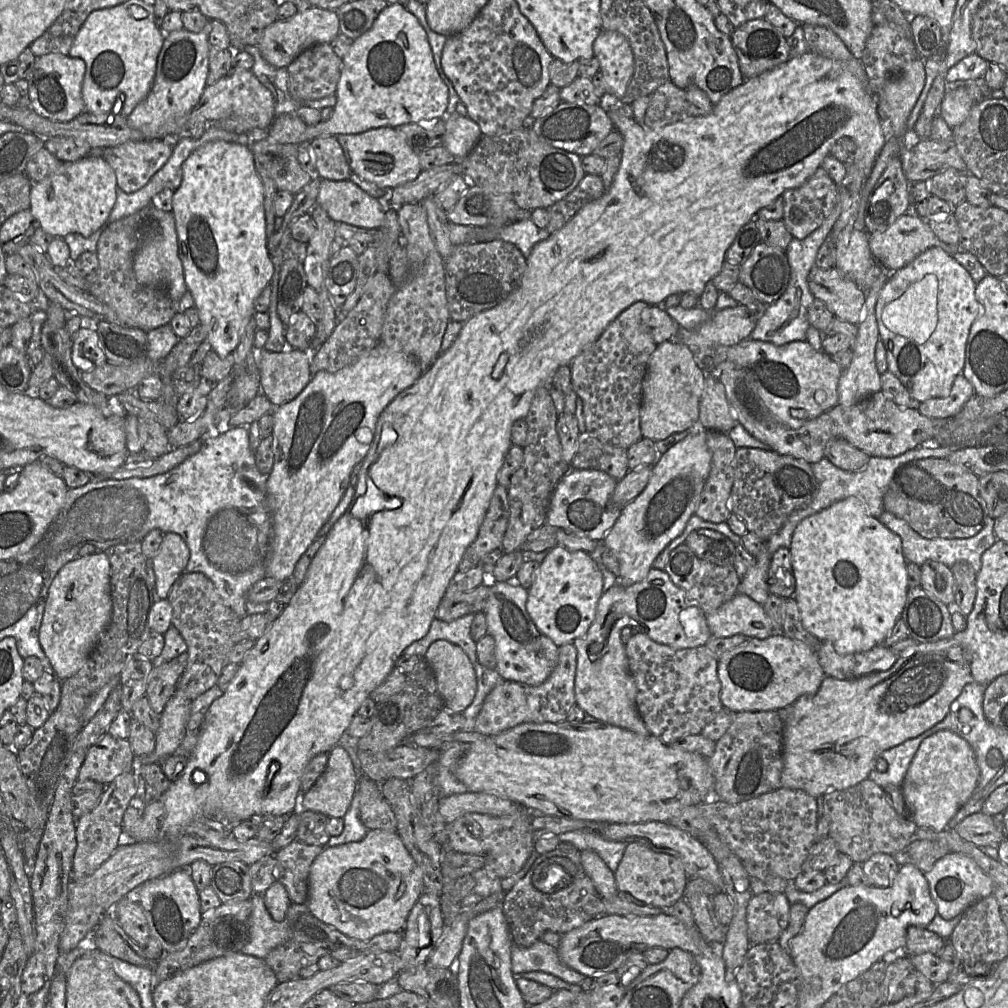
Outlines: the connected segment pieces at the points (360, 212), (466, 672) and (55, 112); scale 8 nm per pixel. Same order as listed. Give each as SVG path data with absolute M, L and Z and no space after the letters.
M321 180L316 205L322 207L334 222L341 222L363 229L378 230L388 209L384 201L369 196L350 180Z
M437 640L429 646L424 660L435 675L444 707L462 713L477 691L476 673L465 651L449 641Z
M49 53L35 59L34 68L24 78L28 82L28 96L31 109L38 115L56 122L69 122L85 112L82 98L82 82L86 64L80 58Z

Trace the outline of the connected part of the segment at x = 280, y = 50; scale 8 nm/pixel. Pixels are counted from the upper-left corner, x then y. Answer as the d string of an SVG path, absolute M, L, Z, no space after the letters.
M310 7L300 10L285 20L278 20L268 26L257 47L262 58L271 66L286 68L301 52L314 44L330 42L339 34L339 21L335 11Z

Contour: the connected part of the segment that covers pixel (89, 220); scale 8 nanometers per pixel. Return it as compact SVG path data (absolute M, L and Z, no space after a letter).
M90 154L80 160L64 162L51 176L32 182L30 212L37 226L53 237L70 233L89 237L108 220L117 198L116 175L102 157Z

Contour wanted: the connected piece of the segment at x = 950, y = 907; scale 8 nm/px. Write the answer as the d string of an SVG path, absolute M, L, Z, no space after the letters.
M949 853L938 860L932 869L925 873L932 899L937 905L937 914L944 920L952 920L962 915L973 903L993 895L992 879L969 856Z

